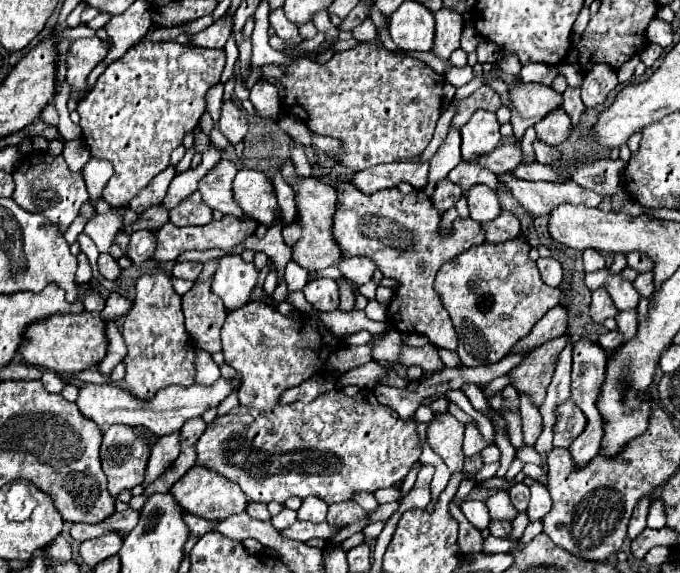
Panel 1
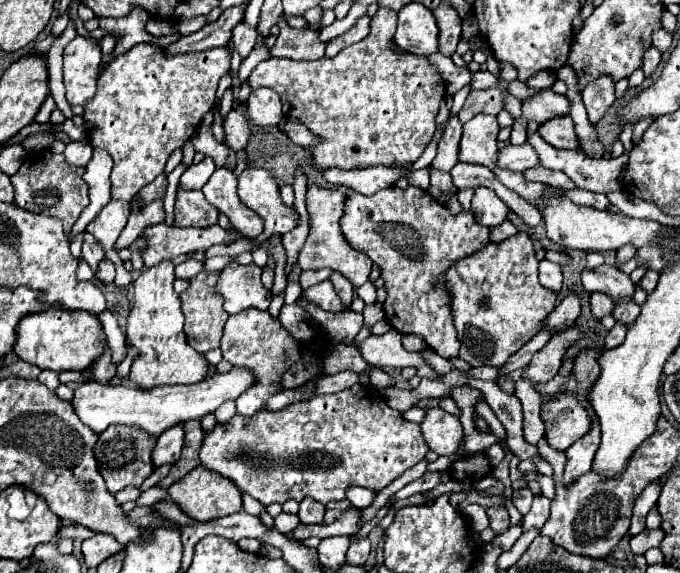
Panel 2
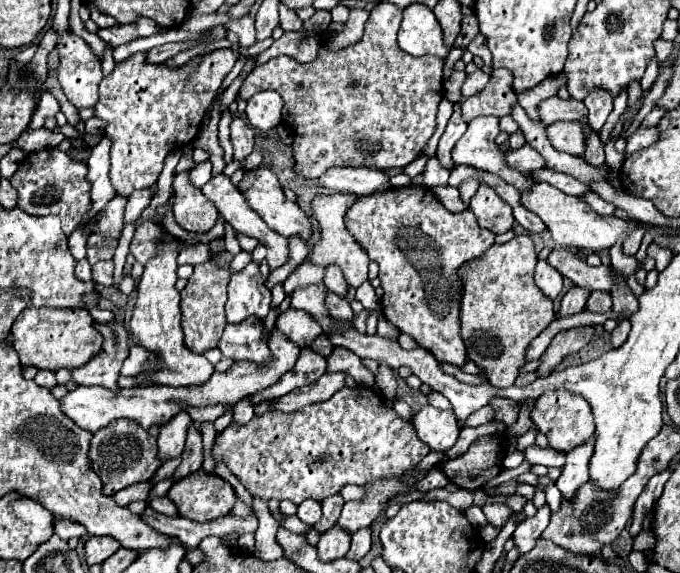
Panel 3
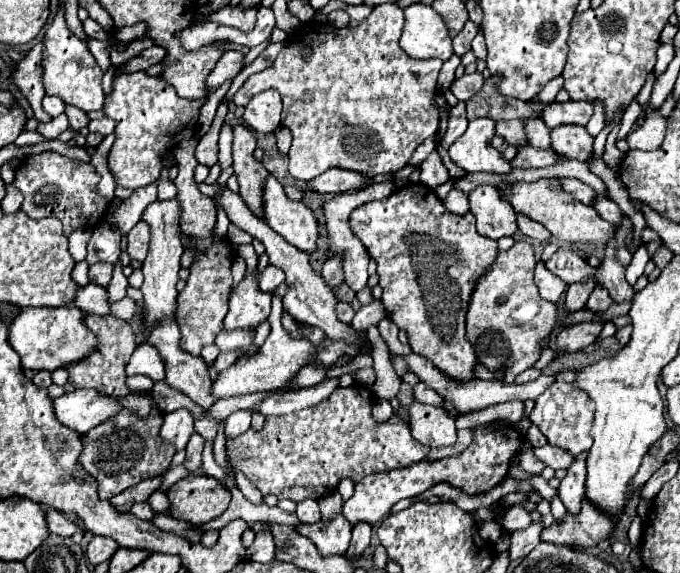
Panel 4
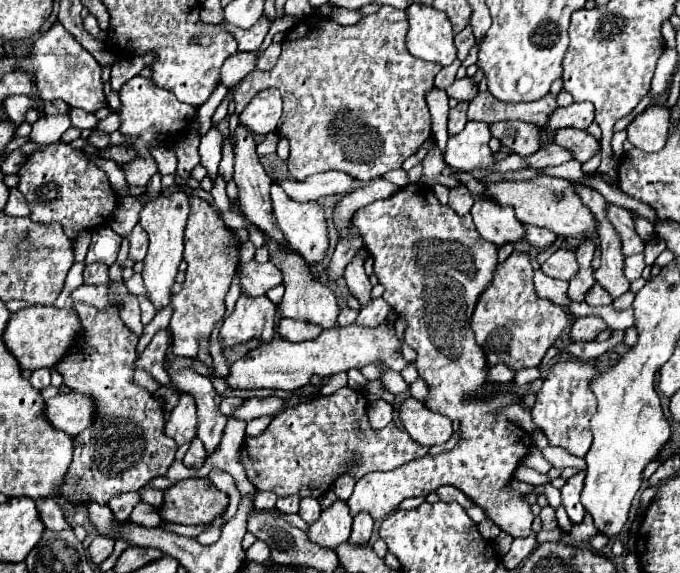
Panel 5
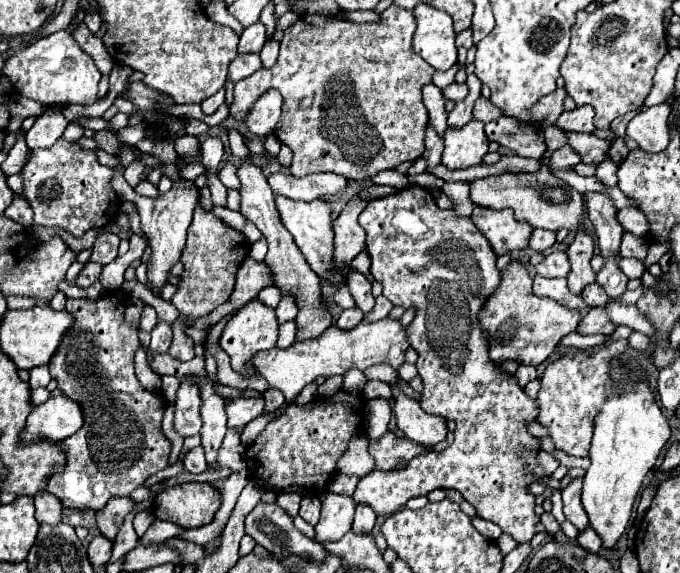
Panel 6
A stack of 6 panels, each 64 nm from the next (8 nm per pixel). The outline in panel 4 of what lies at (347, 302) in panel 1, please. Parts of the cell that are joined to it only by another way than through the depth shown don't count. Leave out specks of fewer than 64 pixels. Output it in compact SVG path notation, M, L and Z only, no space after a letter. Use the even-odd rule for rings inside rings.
M336 254L334 258L326 260L324 268L322 268L322 278L326 284L330 284L332 288L336 288L338 284L342 284L344 280L344 272L342 272L342 256Z

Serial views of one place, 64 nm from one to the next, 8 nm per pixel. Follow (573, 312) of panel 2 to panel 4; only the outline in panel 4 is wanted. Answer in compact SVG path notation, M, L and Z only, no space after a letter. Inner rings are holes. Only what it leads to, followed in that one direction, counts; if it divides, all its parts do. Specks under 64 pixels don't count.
M586 278L584 284L582 282L576 282L576 284L570 284L568 290L566 290L566 308L570 312L576 312L576 310L582 310L586 306L586 300L590 296L590 292L594 290L594 280L592 278Z

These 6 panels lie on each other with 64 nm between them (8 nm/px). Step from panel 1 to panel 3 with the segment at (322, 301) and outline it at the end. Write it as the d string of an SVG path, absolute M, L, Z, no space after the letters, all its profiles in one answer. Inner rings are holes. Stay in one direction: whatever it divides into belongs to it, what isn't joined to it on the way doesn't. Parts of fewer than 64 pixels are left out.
M328 292L326 308L330 310L332 318L338 318L338 320L352 320L354 318L354 312L352 312L350 304L342 296L338 296L334 292Z

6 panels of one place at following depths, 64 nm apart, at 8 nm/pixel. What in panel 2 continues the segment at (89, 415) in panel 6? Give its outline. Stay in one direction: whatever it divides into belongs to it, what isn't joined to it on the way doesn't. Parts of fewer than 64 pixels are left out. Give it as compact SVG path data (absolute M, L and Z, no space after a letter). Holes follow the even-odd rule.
M106 350L98 360L94 360L94 364L86 372L94 382L110 384L110 380L116 376L116 364L112 362L112 352ZM114 424L114 426L108 426L102 434L98 434L98 442L94 444L94 456L110 494L116 494L118 490L130 484L140 486L152 474L154 470L152 448L154 446L156 446L156 436L146 434L146 430L142 430L140 426Z

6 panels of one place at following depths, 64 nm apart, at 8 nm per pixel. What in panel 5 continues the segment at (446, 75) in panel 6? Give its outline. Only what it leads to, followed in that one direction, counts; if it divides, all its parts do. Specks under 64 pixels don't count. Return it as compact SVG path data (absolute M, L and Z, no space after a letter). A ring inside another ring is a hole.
M454 60L454 62L452 62L452 66L442 68L442 70L436 74L434 86L436 86L436 88L442 88L442 90L446 90L446 88L454 82L454 78L456 78L456 70L458 70L458 68L460 68L460 62L458 62L458 60Z

